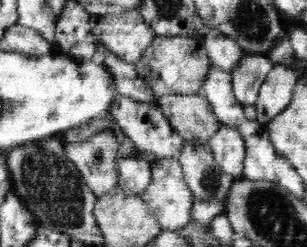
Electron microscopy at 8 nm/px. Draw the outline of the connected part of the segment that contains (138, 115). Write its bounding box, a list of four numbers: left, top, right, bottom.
[109,95,184,160]

